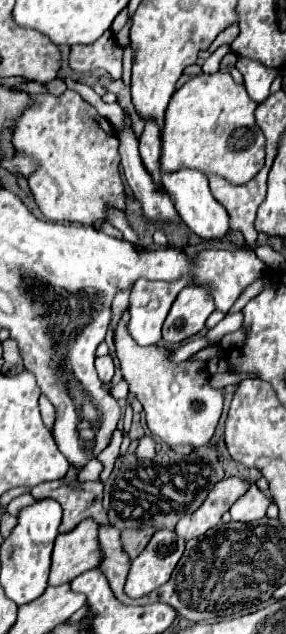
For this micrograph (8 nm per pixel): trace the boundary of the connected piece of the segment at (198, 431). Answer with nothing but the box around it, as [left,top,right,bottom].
[116,313,222,449]

